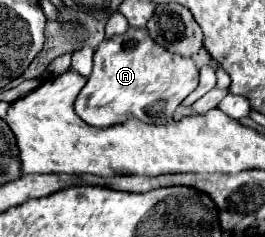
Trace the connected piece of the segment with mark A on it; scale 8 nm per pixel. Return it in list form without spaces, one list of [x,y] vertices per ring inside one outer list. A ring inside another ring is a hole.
[[[130,27],[124,35],[116,35],[100,43],[94,53],[94,69],[82,87],[74,111],[94,127],[108,127],[128,119],[166,125],[182,99],[198,85],[198,67],[192,59],[164,51],[152,43],[146,29]]]

